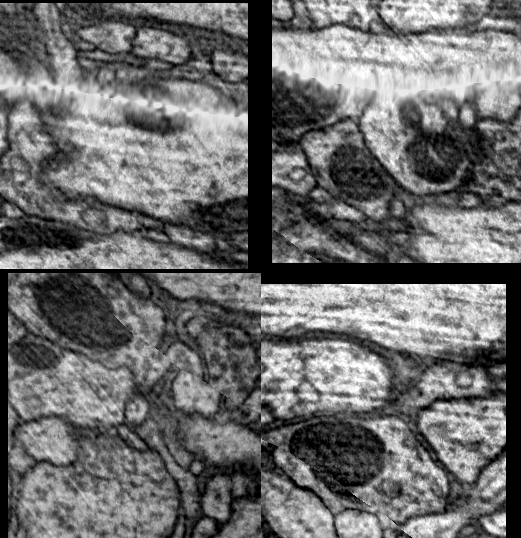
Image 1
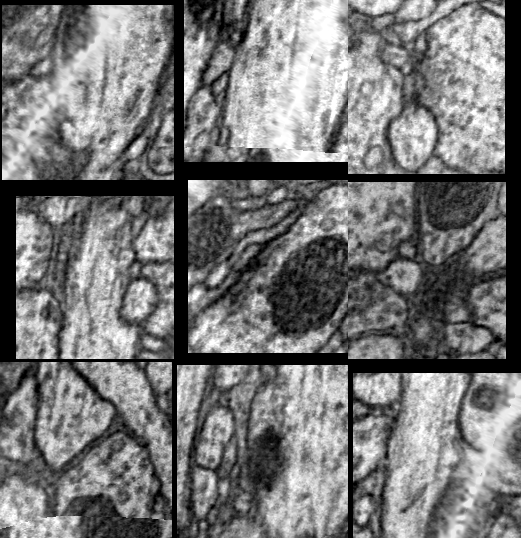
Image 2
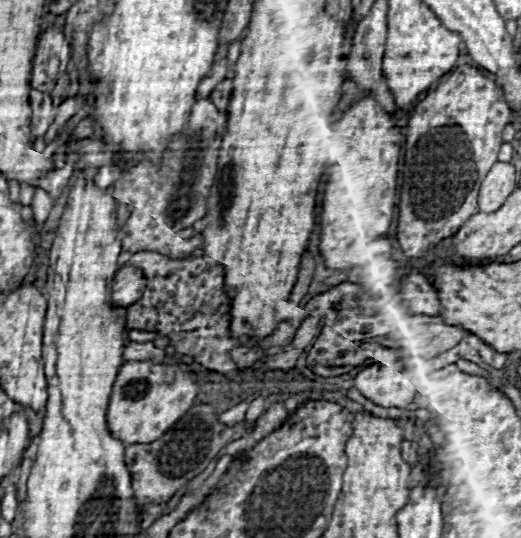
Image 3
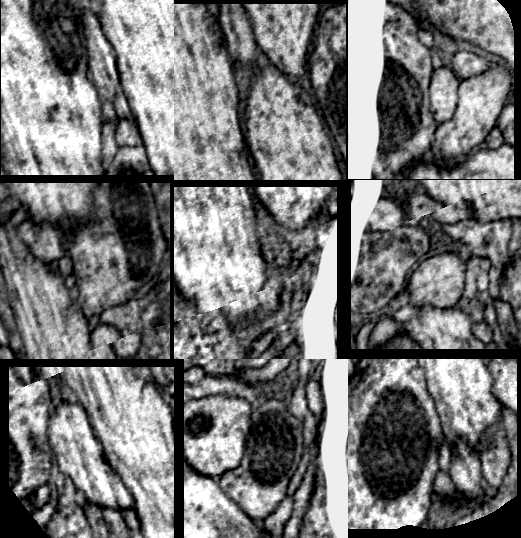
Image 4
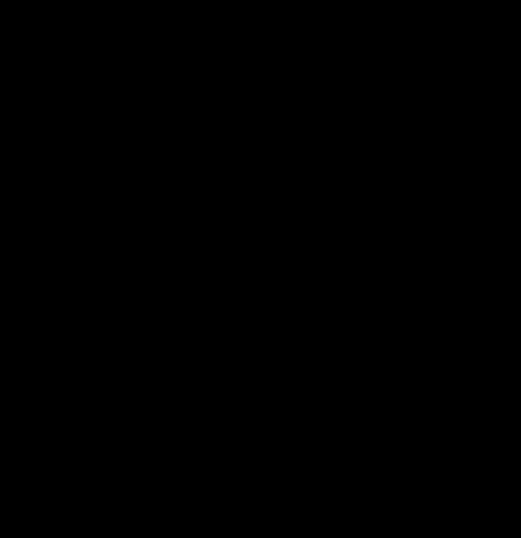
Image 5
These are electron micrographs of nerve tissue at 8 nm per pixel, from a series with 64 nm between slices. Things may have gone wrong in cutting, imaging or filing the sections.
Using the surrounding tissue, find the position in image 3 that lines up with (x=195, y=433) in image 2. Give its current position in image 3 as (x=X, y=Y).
(x=32, y=58)

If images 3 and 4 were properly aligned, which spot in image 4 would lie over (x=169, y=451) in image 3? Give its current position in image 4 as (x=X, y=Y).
(x=259, y=463)

